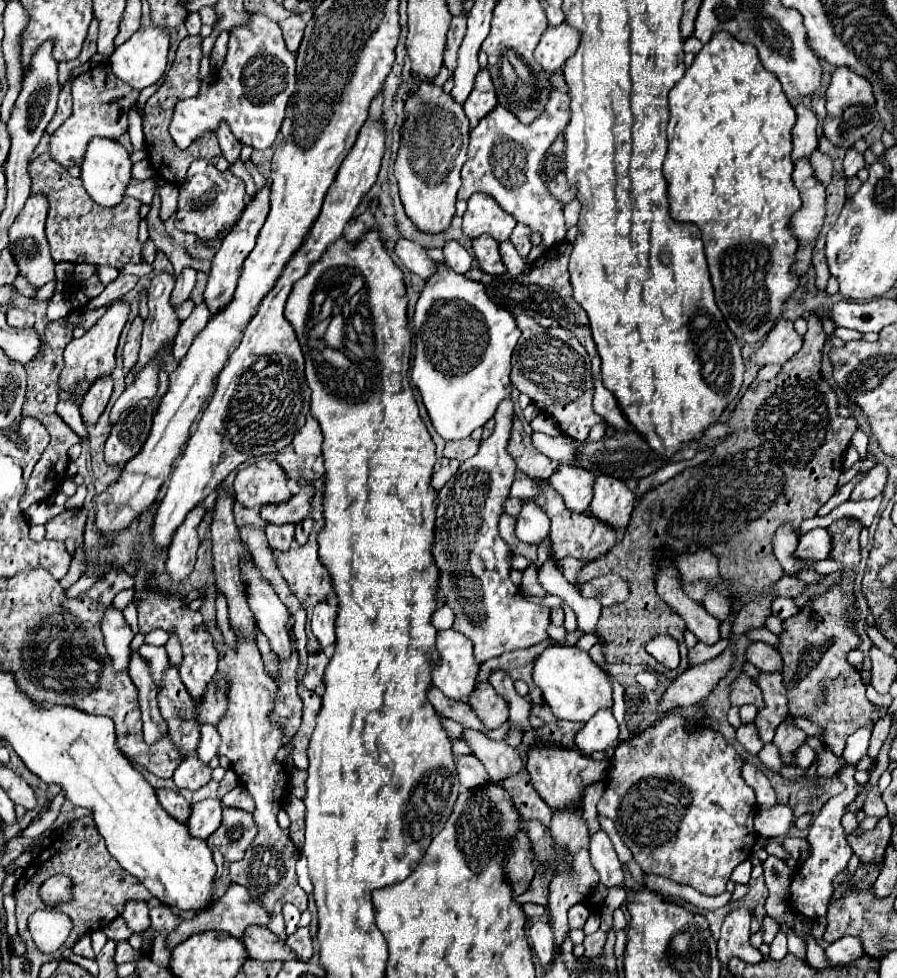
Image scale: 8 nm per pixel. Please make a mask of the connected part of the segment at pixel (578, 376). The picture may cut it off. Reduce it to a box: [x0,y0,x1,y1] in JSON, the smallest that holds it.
[512,315,604,441]

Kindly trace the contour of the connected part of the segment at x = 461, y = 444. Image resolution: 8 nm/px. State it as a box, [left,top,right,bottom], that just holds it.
[444,439,478,461]

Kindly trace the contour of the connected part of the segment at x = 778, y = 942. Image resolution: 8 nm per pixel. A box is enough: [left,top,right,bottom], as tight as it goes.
[770,933,788,959]

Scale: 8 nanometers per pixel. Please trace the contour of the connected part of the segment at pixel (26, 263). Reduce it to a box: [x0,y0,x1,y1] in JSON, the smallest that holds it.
[8,195,54,289]

